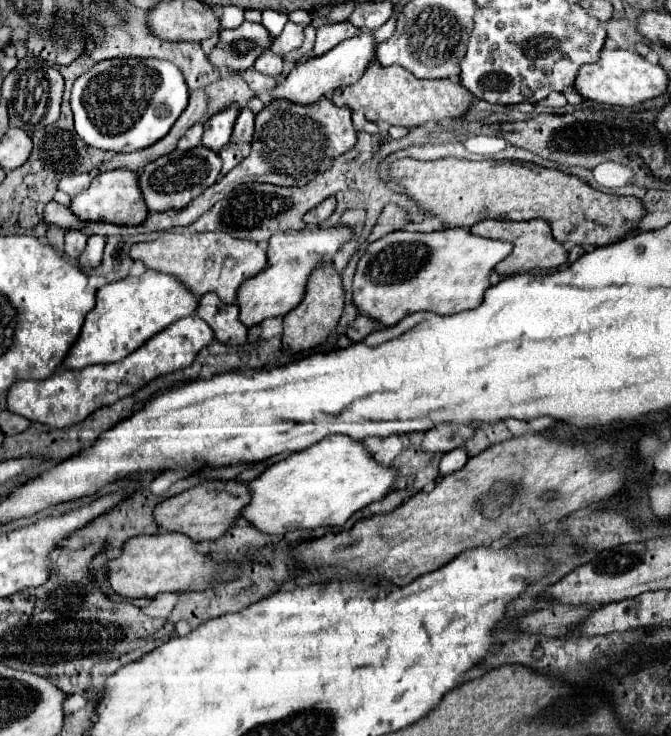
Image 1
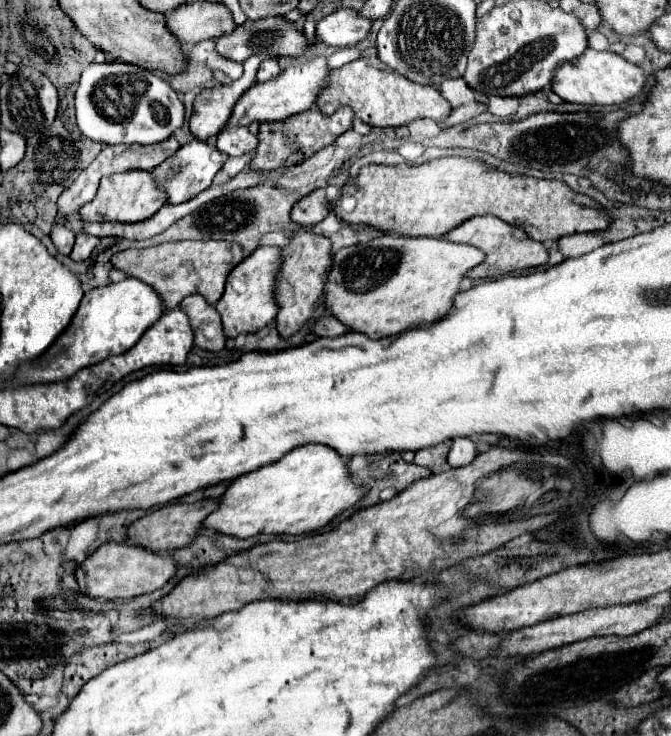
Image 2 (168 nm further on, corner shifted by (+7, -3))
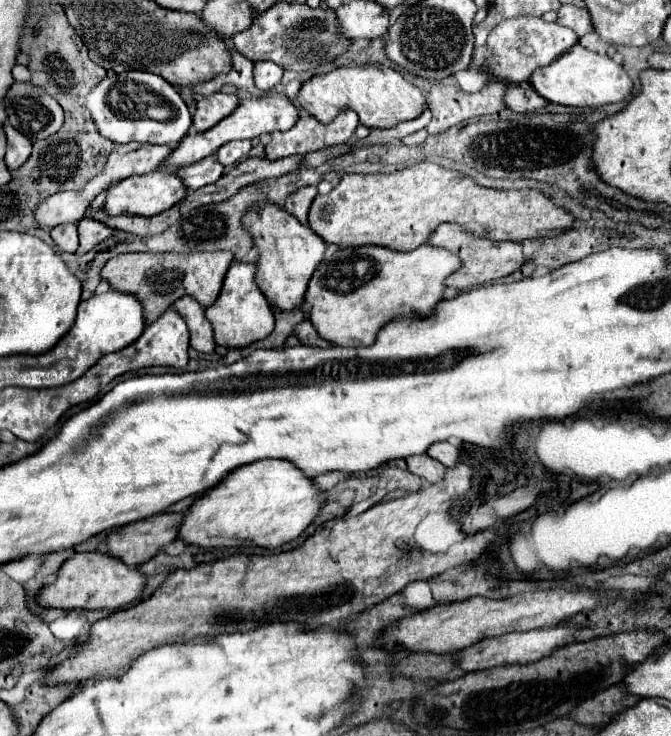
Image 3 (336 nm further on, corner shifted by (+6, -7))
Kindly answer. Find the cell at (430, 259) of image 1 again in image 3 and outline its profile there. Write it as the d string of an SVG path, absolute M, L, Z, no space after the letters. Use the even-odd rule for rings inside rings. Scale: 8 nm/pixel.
M428 243L420 245L414 251L400 253L392 251L386 247L348 247L348 249L328 249L322 263L316 267L304 301L310 305L308 311L308 321L316 327L318 335L326 339L332 345L338 347L362 347L362 345L372 345L376 339L376 333L392 321L398 315L432 315L436 303L442 299L444 291L444 279L454 273L460 267L458 257L448 253L446 249L432 247Z

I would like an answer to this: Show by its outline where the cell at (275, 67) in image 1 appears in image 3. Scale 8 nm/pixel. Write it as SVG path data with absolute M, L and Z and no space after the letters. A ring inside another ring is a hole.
M256 61L254 63L254 83L262 91L274 89L280 83L282 73L284 71L280 69L280 65L276 65L272 61Z

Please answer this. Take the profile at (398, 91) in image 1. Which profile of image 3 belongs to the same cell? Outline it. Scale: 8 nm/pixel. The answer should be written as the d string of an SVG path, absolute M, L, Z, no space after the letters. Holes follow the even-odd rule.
M342 65L330 73L314 75L302 83L296 99L300 107L320 123L330 123L338 113L352 109L358 113L362 125L374 129L392 129L402 121L418 117L426 107L422 91L406 81L400 71L386 65Z

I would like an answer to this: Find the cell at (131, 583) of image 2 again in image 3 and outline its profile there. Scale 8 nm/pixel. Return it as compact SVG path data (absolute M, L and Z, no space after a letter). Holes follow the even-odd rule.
M76 553L58 569L56 581L38 591L36 601L46 609L120 609L140 597L144 581L146 577L136 567L128 567L108 553Z

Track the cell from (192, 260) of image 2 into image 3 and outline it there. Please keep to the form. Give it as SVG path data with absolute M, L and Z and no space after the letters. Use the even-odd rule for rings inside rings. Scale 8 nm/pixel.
M212 251L212 253L128 253L116 255L106 261L100 277L110 283L110 287L118 293L130 293L138 297L144 307L146 325L154 323L176 299L190 295L202 307L210 307L220 289L224 275L232 263L232 253L228 251Z

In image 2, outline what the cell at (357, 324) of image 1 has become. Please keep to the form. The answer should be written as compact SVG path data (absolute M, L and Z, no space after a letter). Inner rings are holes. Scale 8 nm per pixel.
M325 315L323 319L315 321L315 325L313 325L313 333L317 333L319 337L339 337L347 331L349 329L339 319L335 319L333 315Z

